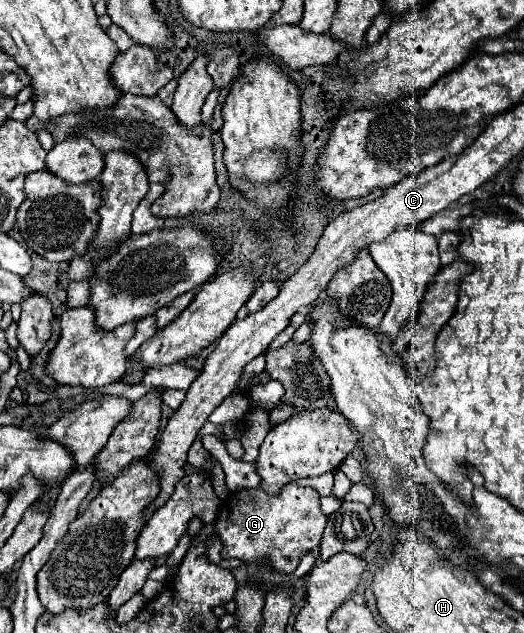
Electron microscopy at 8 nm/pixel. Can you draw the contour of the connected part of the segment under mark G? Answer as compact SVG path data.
M288 484L278 496L266 494L258 486L233 492L220 504L214 528L224 544L222 558L240 558L246 564L270 560L276 572L292 574L304 554L320 544L326 516L320 510L320 496L314 488Z

